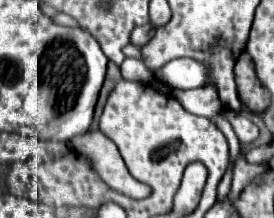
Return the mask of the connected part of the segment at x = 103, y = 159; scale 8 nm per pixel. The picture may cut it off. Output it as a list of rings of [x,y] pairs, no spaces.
[[[100,130],[84,132],[76,138],[72,138],[70,144],[74,146],[76,152],[88,156],[94,162],[94,168],[100,174],[100,178],[116,192],[122,192],[130,198],[148,198],[150,196],[152,188],[148,184],[136,182],[130,176],[116,144],[112,140],[108,140]]]

